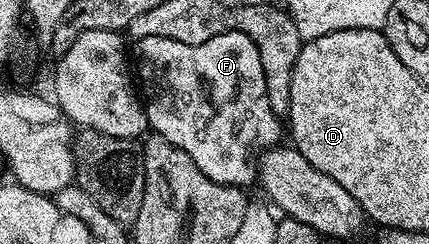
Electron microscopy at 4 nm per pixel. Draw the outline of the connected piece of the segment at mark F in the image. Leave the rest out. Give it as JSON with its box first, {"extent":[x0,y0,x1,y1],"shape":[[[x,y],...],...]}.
{"extent":[132,31,284,189],"shape":[[[229,31],[228,33],[224,33],[223,35],[214,35],[212,37],[212,41],[204,41],[200,45],[184,45],[180,41],[172,41],[168,37],[144,37],[143,39],[137,40],[133,44],[134,47],[132,47],[132,55],[134,58],[134,55],[136,58],[138,58],[138,67],[136,63],[136,79],[137,82],[140,84],[142,82],[141,90],[144,92],[144,106],[146,108],[146,122],[148,124],[149,130],[153,132],[153,134],[159,135],[160,137],[164,137],[164,141],[168,141],[172,145],[176,145],[176,149],[180,149],[184,153],[188,153],[188,157],[192,157],[192,161],[196,161],[196,165],[200,169],[200,173],[204,173],[207,175],[209,179],[212,181],[216,181],[217,183],[227,183],[230,187],[241,187],[243,189],[249,188],[249,183],[252,184],[255,182],[256,179],[256,163],[255,160],[252,158],[250,159],[250,150],[253,149],[253,147],[258,147],[257,149],[265,149],[267,147],[275,146],[279,142],[278,139],[281,137],[281,135],[284,135],[284,123],[283,120],[279,117],[279,115],[274,112],[272,109],[272,105],[268,105],[268,89],[266,88],[266,82],[264,81],[264,65],[260,65],[260,53],[256,49],[256,45],[252,41],[252,37],[248,37],[244,33],[240,33],[239,31]]]}

